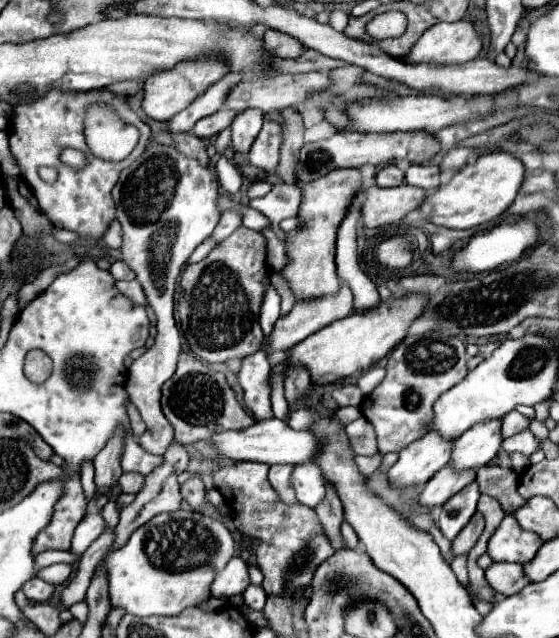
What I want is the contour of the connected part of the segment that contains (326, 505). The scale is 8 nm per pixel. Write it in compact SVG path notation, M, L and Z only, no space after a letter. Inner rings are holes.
M325 478L325 486L327 486L325 502L321 502L321 506L315 508L315 512L319 516L319 522L325 530L325 534L329 536L333 548L341 550L341 548L345 548L343 538L339 534L339 526L343 522L343 506L341 506L341 500L337 498L337 490L333 488L333 484L327 478Z

